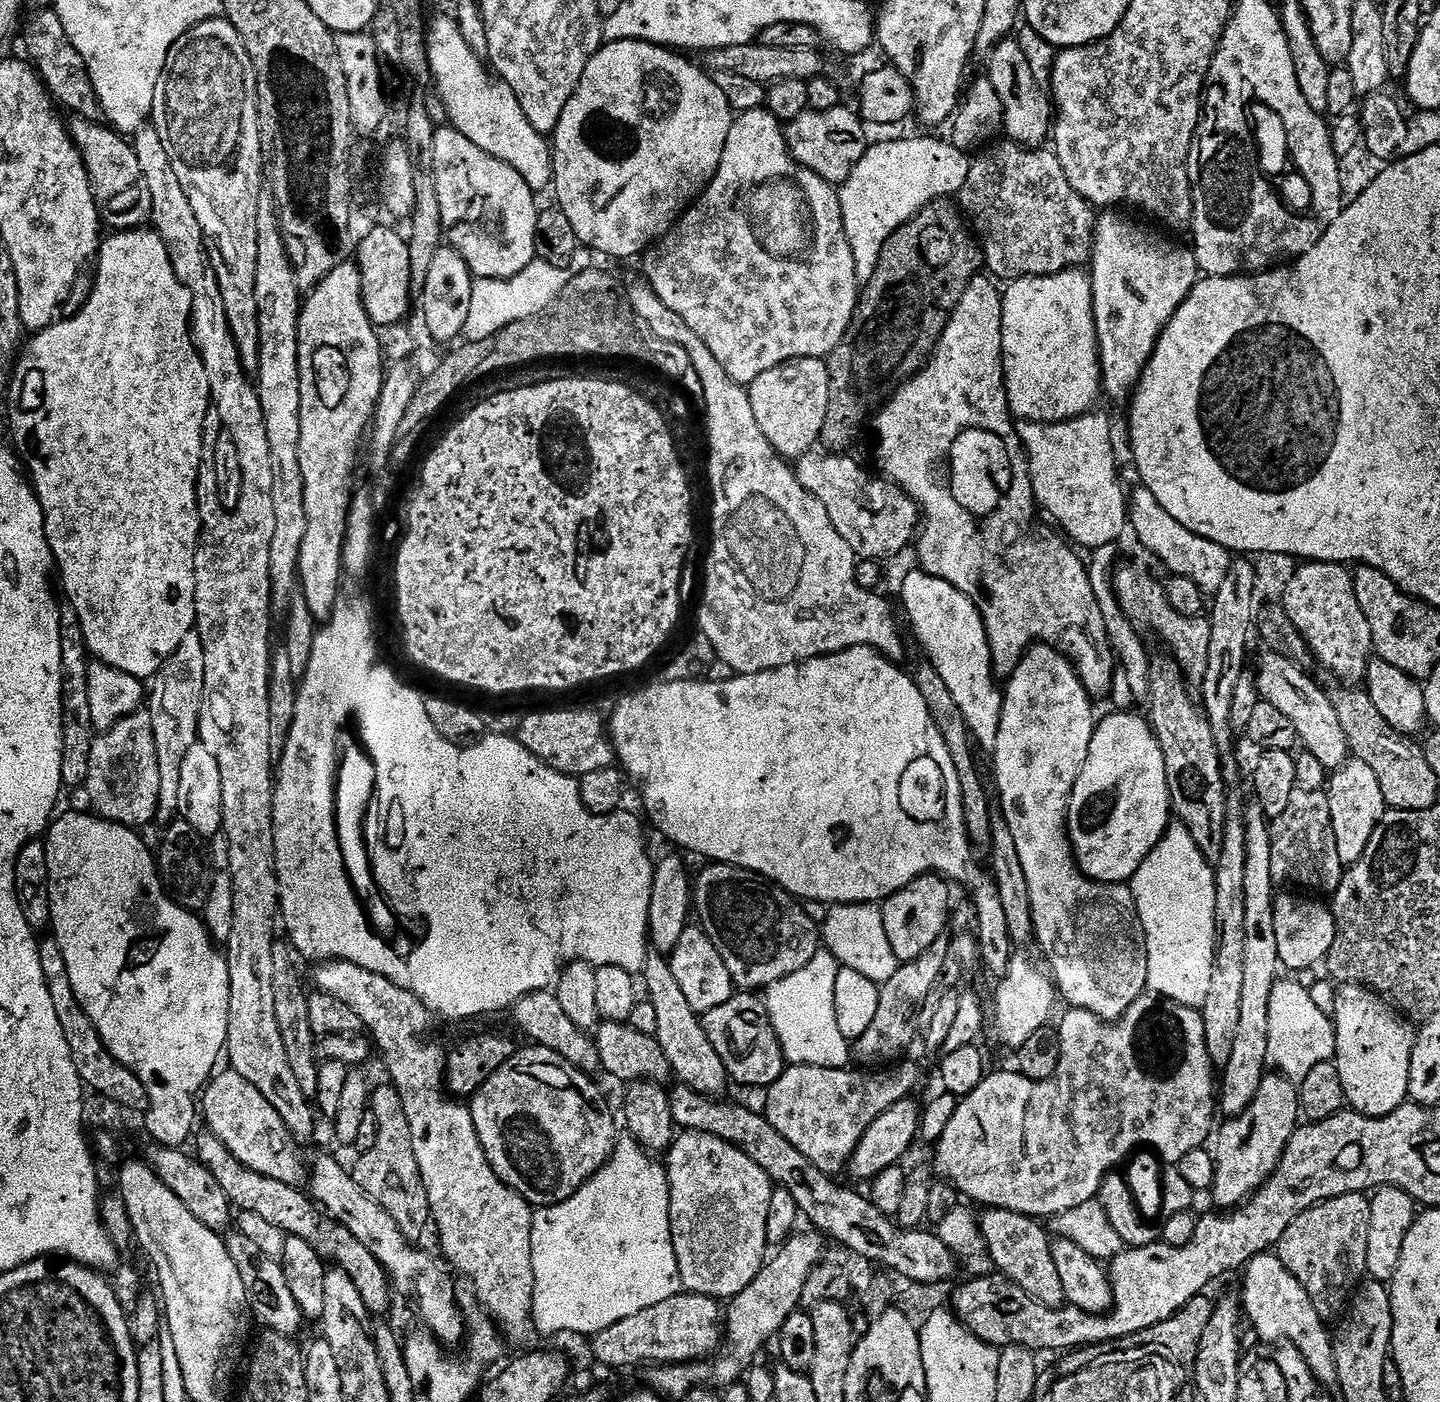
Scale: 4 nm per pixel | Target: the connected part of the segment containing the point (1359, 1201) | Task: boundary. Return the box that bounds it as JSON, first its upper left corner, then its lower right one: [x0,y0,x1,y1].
[1278,1192,1371,1317]

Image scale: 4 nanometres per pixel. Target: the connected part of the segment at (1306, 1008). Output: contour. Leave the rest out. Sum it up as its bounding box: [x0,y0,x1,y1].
[1268,979,1336,1082]

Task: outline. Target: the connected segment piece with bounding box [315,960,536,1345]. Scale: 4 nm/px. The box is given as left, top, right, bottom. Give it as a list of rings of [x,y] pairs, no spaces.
[[[330,960],[317,968],[320,969],[316,972],[315,987],[330,994],[330,998],[336,998],[338,1002],[346,1002],[346,1006],[350,1006],[350,1010],[354,1010],[354,1014],[362,1018],[375,1047],[384,1055],[384,1064],[388,1067],[387,1079],[398,1090],[398,1094],[402,1094],[402,1106],[406,1106],[406,1122],[410,1122],[410,1142],[414,1146],[414,1158],[418,1158],[422,1182],[426,1186],[432,1211],[431,1223],[434,1228],[436,1224],[436,1232],[440,1235],[440,1248],[445,1256],[443,1259],[452,1263],[453,1273],[461,1272],[472,1283],[481,1306],[489,1312],[485,1313],[502,1333],[503,1339],[509,1345],[526,1343],[534,1336],[532,1316],[536,1287],[530,1250],[534,1209],[513,1188],[507,1188],[498,1174],[494,1174],[482,1150],[471,1107],[446,1094],[446,1048],[424,1041],[424,1035],[432,1020],[434,1021],[433,1013],[428,1011],[428,1007],[417,996],[410,994],[410,990],[402,990],[402,986],[394,986],[394,982],[384,976],[359,968],[356,964],[345,960]]]

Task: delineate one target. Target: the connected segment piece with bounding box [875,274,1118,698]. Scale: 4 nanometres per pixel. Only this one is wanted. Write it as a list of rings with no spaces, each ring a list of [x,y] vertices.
[[[981,274],[975,276],[966,286],[966,294],[962,294],[962,302],[952,312],[946,330],[940,335],[936,343],[936,351],[925,363],[924,368],[917,376],[904,383],[897,392],[892,393],[890,399],[875,413],[876,416],[876,464],[879,471],[891,483],[915,500],[922,513],[922,531],[915,541],[916,556],[920,559],[919,567],[928,576],[942,578],[950,582],[962,594],[966,594],[980,611],[984,629],[990,642],[992,655],[992,671],[997,677],[1007,678],[1014,674],[1018,662],[1033,644],[1048,644],[1057,648],[1072,667],[1076,669],[1078,678],[1088,695],[1093,698],[1107,697],[1112,690],[1112,679],[1118,670],[1118,657],[1110,646],[1110,638],[1106,634],[1106,618],[1102,618],[1102,610],[1098,606],[1098,598],[1094,598],[1094,586],[1090,586],[1090,578],[1085,561],[1075,547],[1059,531],[1051,532],[1044,524],[1036,521],[1038,505],[1035,491],[1032,488],[1031,472],[1028,469],[1028,456],[1024,451],[1023,442],[1019,440],[1016,432],[1016,423],[1008,410],[1008,395],[1004,385],[1004,351],[1002,350],[1002,306],[1004,298],[1001,289],[996,289],[997,281]]]

